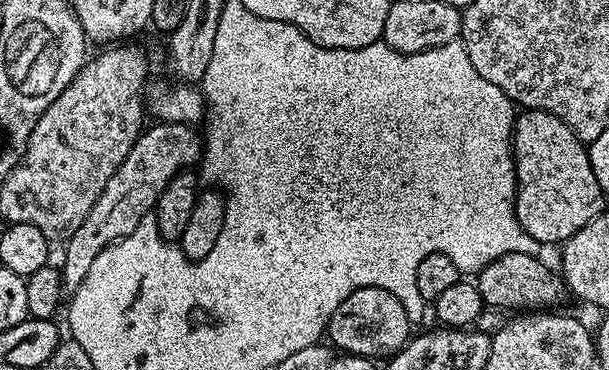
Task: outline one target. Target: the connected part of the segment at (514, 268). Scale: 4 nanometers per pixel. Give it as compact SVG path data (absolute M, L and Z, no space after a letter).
M504 254L482 271L477 273L476 283L482 303L487 309L499 310L498 308L518 308L514 310L554 310L557 304L562 304L568 297L566 281L557 271L554 272L542 261L542 258L532 254Z

